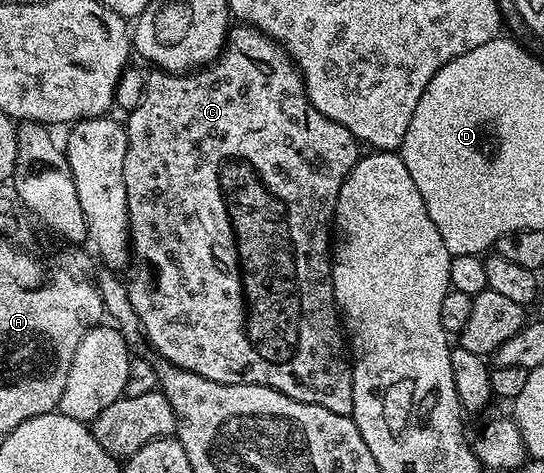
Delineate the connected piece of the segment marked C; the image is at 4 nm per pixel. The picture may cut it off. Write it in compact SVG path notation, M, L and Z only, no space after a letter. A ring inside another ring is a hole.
M236 24L229 29L226 49L215 62L209 62L207 66L191 72L152 72L148 83L144 86L144 95L140 103L132 110L132 115L126 121L128 132L128 147L124 157L124 179L126 180L126 200L128 201L128 237L130 239L130 258L132 270L132 283L128 286L126 301L134 304L134 312L138 312L140 326L144 330L147 345L153 346L160 353L159 357L165 362L174 364L186 372L194 372L198 376L206 376L206 380L214 380L218 384L250 384L251 386L265 386L274 388L286 396L290 396L299 402L306 404L318 404L318 408L326 408L329 412L351 415L354 408L354 384L352 383L352 364L349 351L346 349L346 334L342 329L342 319L336 309L336 297L332 291L332 255L330 253L330 227L334 222L336 201L338 192L346 180L346 176L354 168L354 164L362 156L361 143L342 124L322 116L314 104L310 104L308 93L304 90L304 78L296 68L292 57L284 51L280 43L270 36L262 33L257 26Z

